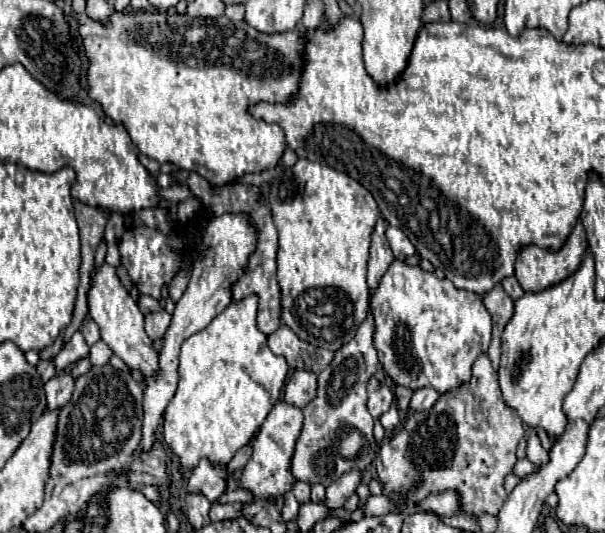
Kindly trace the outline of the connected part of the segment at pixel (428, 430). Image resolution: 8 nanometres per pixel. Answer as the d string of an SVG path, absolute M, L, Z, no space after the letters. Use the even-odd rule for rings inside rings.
M483 353L473 365L471 383L441 395L429 411L413 413L403 431L381 445L375 467L383 489L391 495L399 491L411 503L421 501L429 493L455 489L461 495L463 513L497 515L507 499L503 479L517 461L515 449L521 437L521 417L501 401L497 371ZM415 483L421 485L415 491L409 491Z

